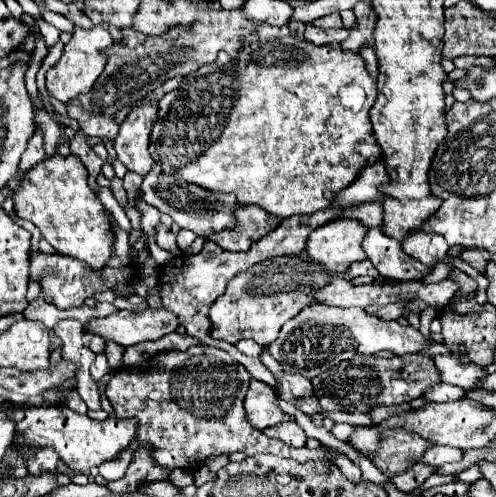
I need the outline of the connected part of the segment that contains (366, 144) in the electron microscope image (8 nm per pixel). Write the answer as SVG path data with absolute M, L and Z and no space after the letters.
M292 36L260 40L260 44L242 48L240 56L236 60L228 58L222 52L214 64L202 66L196 72L184 76L176 90L164 94L164 98L158 104L158 120L154 122L154 128L150 134L150 154L152 154L154 162L162 166L164 174L176 174L182 180L198 184L210 192L230 192L236 196L240 206L256 204L278 218L290 218L294 214L312 214L316 210L324 210L330 204L324 196L326 190L330 190L334 194L340 192L358 176L360 168L364 168L366 164L374 164L378 160L378 156L382 154L382 150L376 144L376 138L372 134L370 116L368 116L368 112L376 100L374 88L376 88L376 82L366 72L366 66L364 66L364 60L360 58L360 54L344 52L344 50L332 48L332 46L314 46L306 40L300 42Z

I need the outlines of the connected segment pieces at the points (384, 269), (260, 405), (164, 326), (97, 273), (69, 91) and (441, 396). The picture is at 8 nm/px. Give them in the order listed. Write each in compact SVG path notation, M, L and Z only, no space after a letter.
M370 228L366 232L366 238L362 242L362 248L368 256L368 260L376 266L376 270L380 272L380 276L386 276L386 278L396 278L396 280L420 280L424 278L426 274L430 274L430 268L424 266L422 262L414 260L412 256L408 256L402 248L400 248L400 242L386 236L380 228Z
M254 378L250 380L250 388L248 388L248 394L244 400L244 408L246 408L246 418L258 430L290 420L290 416L280 410L278 398L270 390L270 386L264 382L258 382Z
M120 310L106 318L90 318L84 326L86 332L102 336L104 340L112 340L120 346L134 346L146 340L158 340L178 328L178 320L172 312L160 310L144 310L130 312Z
M30 250L30 282L38 282L42 286L42 294L52 298L52 304L56 308L76 308L82 306L86 298L94 296L94 292L106 292L114 290L120 282L132 282L138 276L138 266L132 262L124 266L116 256L110 258L110 262L102 270L92 270L86 264L80 264L78 260L66 256L66 254L46 254L46 252L34 252Z
M96 24L90 30L84 28L74 28L70 42L64 46L60 60L46 72L46 88L48 92L58 98L60 102L68 102L70 98L76 98L82 92L88 92L96 78L102 74L106 58L100 54L102 48L110 46L114 40L106 28L106 24Z
M439 383L435 387L428 389L423 398L428 402L452 402L460 400L464 396L464 390L446 383Z

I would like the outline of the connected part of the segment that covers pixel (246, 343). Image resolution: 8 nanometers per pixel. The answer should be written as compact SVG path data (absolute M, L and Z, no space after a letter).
M241 340L235 346L246 356L258 356L262 352L262 346L258 346L254 340Z

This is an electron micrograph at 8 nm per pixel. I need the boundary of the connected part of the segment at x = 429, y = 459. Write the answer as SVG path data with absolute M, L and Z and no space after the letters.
M430 446L426 450L426 456L422 456L422 464L434 464L434 466L442 466L446 462L456 462L462 458L462 450L460 448L450 448L450 446Z

